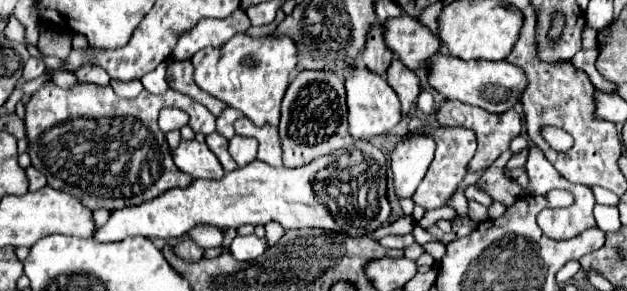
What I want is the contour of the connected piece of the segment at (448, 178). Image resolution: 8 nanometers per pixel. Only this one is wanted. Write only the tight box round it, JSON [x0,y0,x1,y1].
[413,124,477,210]

